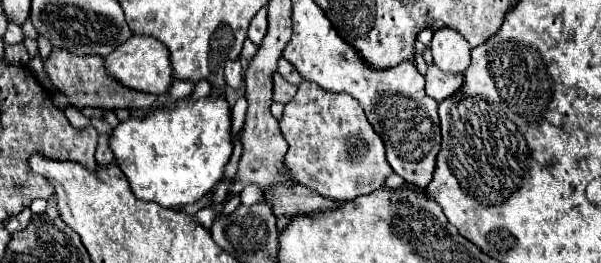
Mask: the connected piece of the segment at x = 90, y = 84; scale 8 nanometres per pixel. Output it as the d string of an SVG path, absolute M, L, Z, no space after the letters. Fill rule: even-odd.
M53 49L51 57L43 63L43 69L53 85L53 89L59 89L61 93L67 95L67 99L73 103L73 107L83 109L83 107L99 107L99 109L141 109L141 107L151 107L157 101L157 95L141 93L127 89L119 85L113 77L107 75L103 59L99 55L73 55L63 49Z

